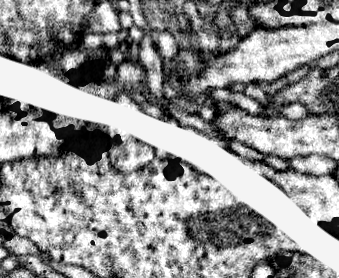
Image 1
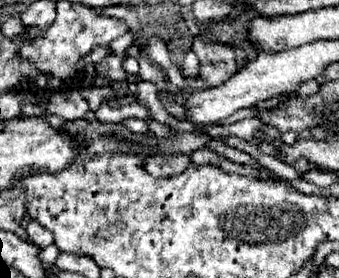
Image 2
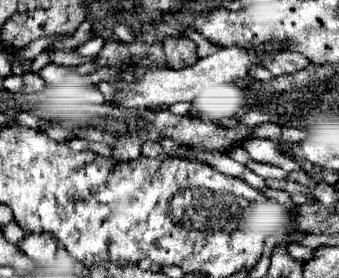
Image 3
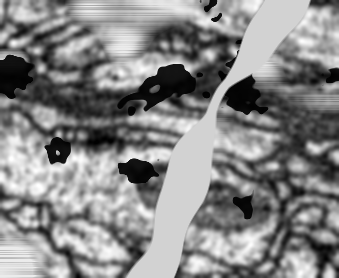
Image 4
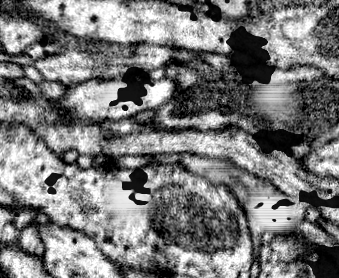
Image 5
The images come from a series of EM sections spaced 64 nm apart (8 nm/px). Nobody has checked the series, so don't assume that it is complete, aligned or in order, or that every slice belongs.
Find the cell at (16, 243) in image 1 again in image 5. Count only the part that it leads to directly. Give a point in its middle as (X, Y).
(32, 245)

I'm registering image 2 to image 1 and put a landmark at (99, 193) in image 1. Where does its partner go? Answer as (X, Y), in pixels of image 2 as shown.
(137, 196)

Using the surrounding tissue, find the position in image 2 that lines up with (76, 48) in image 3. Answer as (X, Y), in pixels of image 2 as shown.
(111, 69)

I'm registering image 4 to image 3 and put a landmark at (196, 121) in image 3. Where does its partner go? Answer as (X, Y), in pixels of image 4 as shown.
(194, 107)

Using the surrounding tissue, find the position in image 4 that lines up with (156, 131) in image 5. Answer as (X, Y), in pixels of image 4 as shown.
(159, 110)

